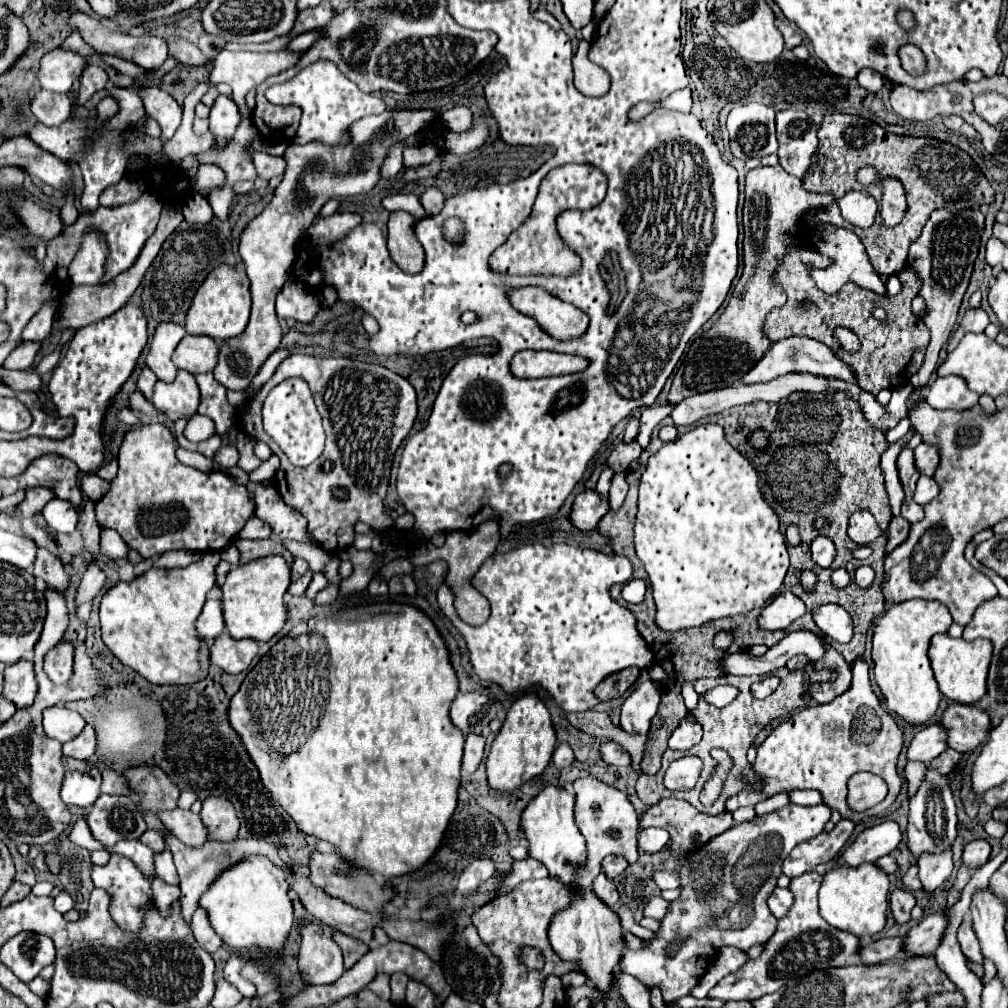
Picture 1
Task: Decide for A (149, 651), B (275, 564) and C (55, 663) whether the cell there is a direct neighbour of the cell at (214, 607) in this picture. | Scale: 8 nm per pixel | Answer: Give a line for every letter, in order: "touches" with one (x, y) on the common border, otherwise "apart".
A: touches (196, 627)
B: touches (222, 614)
C: apart

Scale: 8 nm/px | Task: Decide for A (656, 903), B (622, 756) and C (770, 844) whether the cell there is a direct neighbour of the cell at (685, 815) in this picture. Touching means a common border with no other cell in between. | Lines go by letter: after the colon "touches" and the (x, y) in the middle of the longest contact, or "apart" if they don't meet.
A: apart
B: apart
C: touches (708, 840)

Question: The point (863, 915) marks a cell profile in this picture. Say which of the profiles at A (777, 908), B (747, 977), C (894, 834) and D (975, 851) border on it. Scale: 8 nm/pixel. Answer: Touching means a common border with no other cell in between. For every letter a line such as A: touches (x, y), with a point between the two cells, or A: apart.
A: apart
B: touches (837, 928)
C: touches (853, 867)
D: apart

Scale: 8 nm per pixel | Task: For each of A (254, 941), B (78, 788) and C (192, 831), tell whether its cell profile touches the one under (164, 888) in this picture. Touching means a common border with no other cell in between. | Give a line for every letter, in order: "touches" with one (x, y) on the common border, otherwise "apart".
A: apart
B: apart
C: apart

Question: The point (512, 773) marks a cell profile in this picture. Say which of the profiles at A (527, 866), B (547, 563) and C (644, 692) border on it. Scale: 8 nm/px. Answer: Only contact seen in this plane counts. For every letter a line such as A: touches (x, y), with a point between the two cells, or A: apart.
A: apart
B: touches (525, 691)
C: apart

